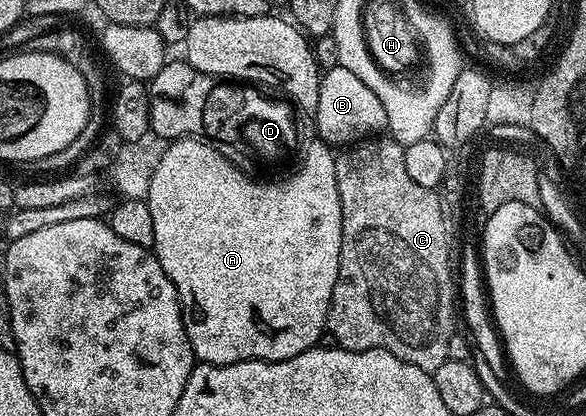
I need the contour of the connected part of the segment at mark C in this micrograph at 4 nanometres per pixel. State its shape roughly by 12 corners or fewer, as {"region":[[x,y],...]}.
{"region":[[394,139],[335,159],[327,329],[433,375],[457,332],[444,202]]}

